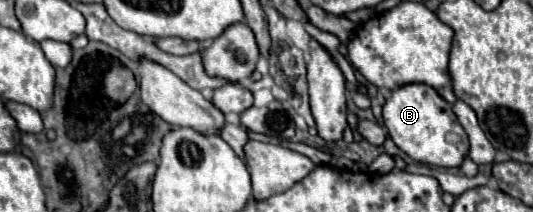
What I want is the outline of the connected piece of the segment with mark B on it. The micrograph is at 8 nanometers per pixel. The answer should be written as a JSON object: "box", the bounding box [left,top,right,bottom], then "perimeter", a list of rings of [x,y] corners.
{"box":[382,84,468,166],"perimeter":[[[404,84],[392,90],[382,104],[384,126],[394,144],[412,160],[430,166],[460,166],[468,152],[468,136],[452,112],[452,106],[428,84]]]}

